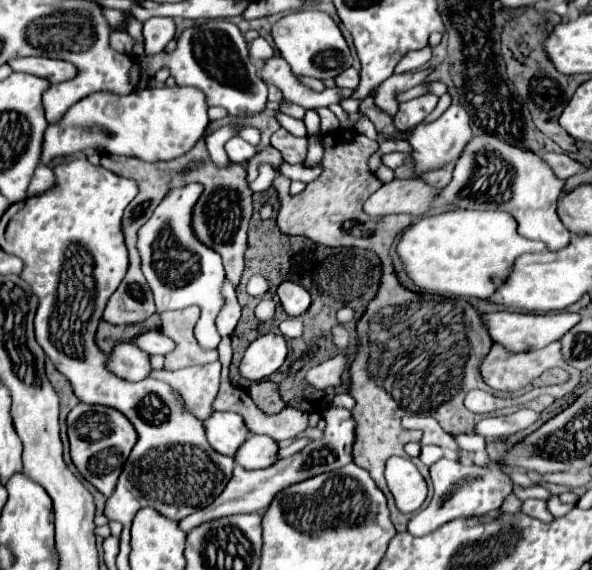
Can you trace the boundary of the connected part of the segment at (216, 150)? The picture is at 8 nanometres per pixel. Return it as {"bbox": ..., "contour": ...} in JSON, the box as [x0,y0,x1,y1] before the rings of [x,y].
{"bbox":[205,126,237,166],"contour":[[[223,126],[223,128],[219,128],[217,132],[213,132],[211,136],[205,138],[205,146],[207,146],[207,152],[209,152],[211,162],[215,162],[215,164],[219,164],[219,166],[227,166],[227,164],[229,164],[229,158],[227,158],[227,154],[225,154],[223,146],[225,146],[225,142],[227,142],[229,138],[233,138],[235,134],[237,134],[237,128],[233,128],[233,126]]]}

